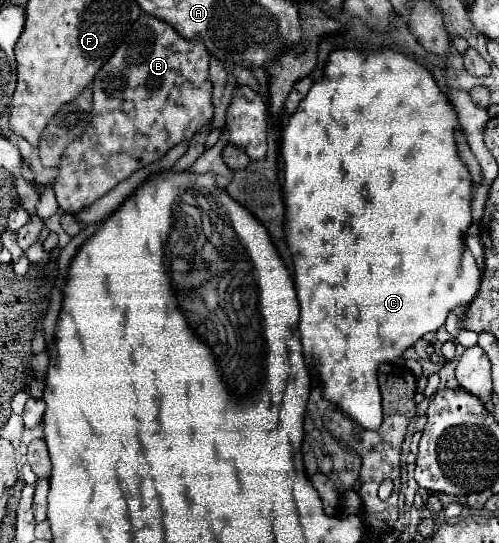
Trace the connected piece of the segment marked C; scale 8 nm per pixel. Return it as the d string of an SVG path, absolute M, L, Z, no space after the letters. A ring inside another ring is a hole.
M333 51L329 55L323 77L313 83L305 99L299 103L297 111L289 117L283 127L281 137L281 159L283 159L283 203L285 203L285 243L289 247L293 269L295 269L295 289L301 303L301 323L299 323L299 339L303 345L305 363L313 381L321 387L321 395L325 401L333 403L339 411L349 415L361 427L369 431L379 431L383 425L383 401L379 393L377 369L381 363L395 363L403 357L403 353L423 335L437 331L447 315L459 307L473 301L481 271L475 263L473 253L465 247L463 235L471 225L471 175L467 167L461 163L453 131L457 127L457 115L449 103L449 99L437 87L433 75L417 65L413 59L395 51L379 51L379 53L359 53L359 51Z

